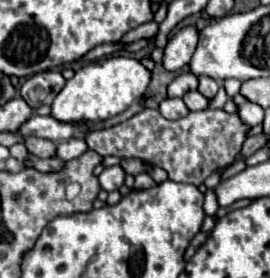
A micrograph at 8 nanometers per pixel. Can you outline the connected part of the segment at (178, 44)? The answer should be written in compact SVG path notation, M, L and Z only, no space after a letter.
M186 26L186 28L182 28L182 30L166 44L164 56L162 56L162 66L164 66L166 70L170 70L170 72L182 70L182 68L190 62L190 58L192 58L192 54L194 54L196 42L198 42L198 30L196 30L196 26Z

